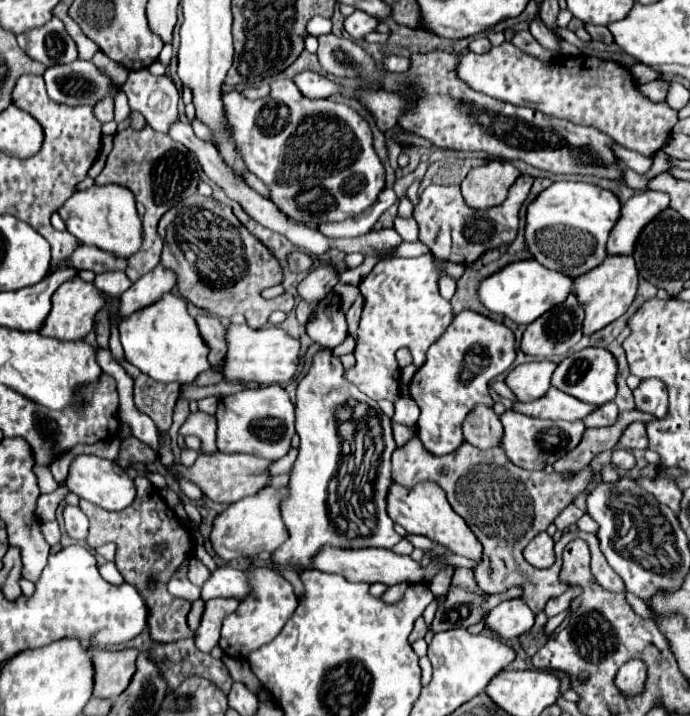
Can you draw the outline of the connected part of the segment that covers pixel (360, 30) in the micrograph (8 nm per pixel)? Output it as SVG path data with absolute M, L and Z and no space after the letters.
M356 9L350 17L344 19L344 29L350 33L352 39L362 39L364 35L372 33L376 25L378 25L378 19L370 17L360 9Z

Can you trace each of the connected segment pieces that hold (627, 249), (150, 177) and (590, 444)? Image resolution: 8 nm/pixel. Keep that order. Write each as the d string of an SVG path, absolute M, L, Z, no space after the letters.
M646 189L626 201L626 209L622 207L622 215L610 231L608 253L610 255L632 255L636 243L640 239L642 229L658 217L664 209L668 209L670 197L664 191Z
M144 125L144 129L140 131L128 129L126 135L128 137L114 139L114 149L108 155L106 167L96 177L96 183L98 185L104 185L104 183L124 185L134 193L136 201L144 203L146 207L146 215L142 217L142 245L138 253L128 257L128 267L126 267L128 279L136 281L160 263L162 239L156 233L156 225L160 217L170 207L174 207L182 199L196 193L196 185L200 177L198 177L198 169L196 169L198 165L196 165L194 155L182 143L172 141L172 137L168 137L166 133L158 133L150 125Z
M638 409L634 411L624 411L618 415L616 423L610 427L598 427L598 429L586 429L584 431L584 439L580 441L580 445L576 449L572 449L566 457L560 457L552 467L554 471L578 471L582 467L586 467L600 451L608 451L614 449L618 439L620 439L620 431L622 427L626 427L632 421L642 421L648 423L652 417L648 413L642 413Z

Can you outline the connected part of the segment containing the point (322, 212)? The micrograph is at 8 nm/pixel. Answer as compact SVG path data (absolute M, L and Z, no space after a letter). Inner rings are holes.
M276 79L270 95L256 101L242 97L238 91L228 91L222 99L246 167L270 187L272 201L290 219L306 225L340 223L366 211L384 189L384 167L372 147L368 121L354 109L330 99L306 99L292 79Z

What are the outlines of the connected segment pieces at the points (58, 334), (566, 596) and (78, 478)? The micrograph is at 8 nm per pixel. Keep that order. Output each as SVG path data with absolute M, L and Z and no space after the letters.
M74 277L66 283L62 283L56 289L56 293L52 295L52 309L38 333L44 337L56 337L60 341L84 339L92 331L94 315L102 305L104 305L104 297L100 295L100 291L92 283L86 283L80 277Z
M570 589L570 591L562 593L560 597L550 599L550 601L546 603L546 609L544 609L546 617L554 617L554 615L560 615L562 611L566 611L566 609L568 609L568 603L570 603L570 597L576 597L578 593L580 593L580 589Z
M78 455L68 469L64 487L70 493L76 493L80 499L86 499L106 511L122 511L126 509L136 495L134 489L134 481L126 475L126 471L122 467L118 467L114 461L110 459L102 459L102 457L92 457L92 455Z

